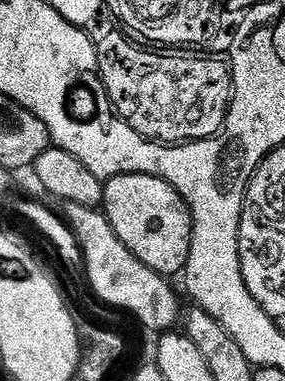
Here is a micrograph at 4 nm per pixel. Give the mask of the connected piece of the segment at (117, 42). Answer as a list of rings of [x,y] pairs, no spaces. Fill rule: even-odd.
[[[112,28],[104,31],[104,43],[102,43],[102,49],[90,56],[93,68],[91,70],[95,77],[102,77],[102,101],[108,99],[108,103],[112,103],[114,110],[119,119],[123,119],[126,124],[132,129],[136,129],[136,133],[139,133],[139,138],[142,138],[142,142],[151,142],[153,146],[160,147],[175,147],[180,149],[181,146],[195,146],[197,143],[211,142],[215,139],[216,135],[221,132],[222,128],[226,125],[226,118],[230,112],[230,106],[232,101],[235,100],[234,95],[234,71],[236,70],[237,55],[206,55],[204,53],[194,53],[194,51],[150,51],[148,54],[144,54],[144,51],[136,51],[136,49],[130,49],[128,43],[124,44],[124,39],[114,35]]]

